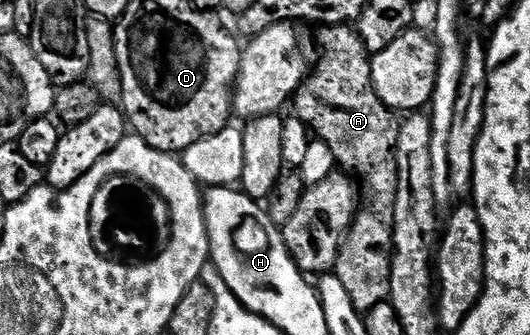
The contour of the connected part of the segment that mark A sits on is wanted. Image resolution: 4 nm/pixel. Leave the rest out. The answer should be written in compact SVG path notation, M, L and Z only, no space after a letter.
M326 25L319 31L322 31L318 35L322 56L298 87L292 108L293 114L302 119L317 138L318 135L322 138L323 145L342 166L339 168L343 172L362 175L364 205L359 206L354 222L342 241L333 274L340 277L355 309L365 313L390 298L390 262L394 256L394 214L398 188L396 141L400 119L384 105L384 101L380 101L372 85L372 56L357 30L350 25Z

